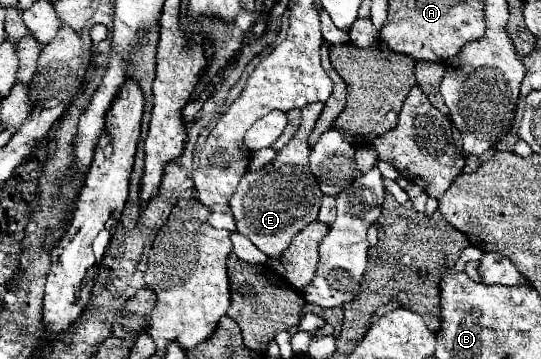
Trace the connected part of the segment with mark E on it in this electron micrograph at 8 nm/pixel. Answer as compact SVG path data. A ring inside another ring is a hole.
M310 103L302 107L302 123L298 133L278 152L274 161L258 171L248 171L230 199L230 209L234 213L238 233L246 235L262 253L272 259L278 259L282 251L290 247L294 235L298 235L298 231L302 231L302 227L308 223L316 221L320 211L322 191L308 167L308 135L314 129L322 107L324 103Z

